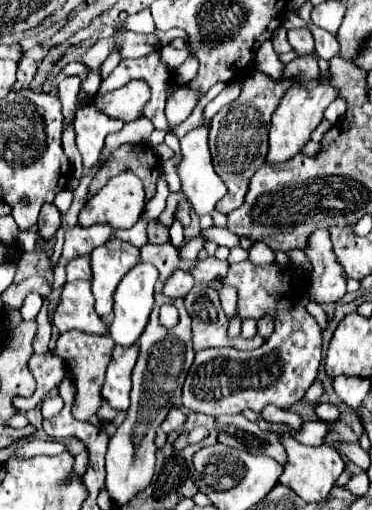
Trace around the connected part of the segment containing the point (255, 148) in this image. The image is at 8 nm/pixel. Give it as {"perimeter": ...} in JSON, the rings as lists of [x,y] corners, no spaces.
{"perimeter":[[[252,71],[242,83],[240,97],[236,97],[232,103],[224,105],[212,117],[212,121],[210,121],[212,165],[214,165],[214,171],[222,177],[222,181],[228,187],[228,193],[218,201],[216,211],[228,215],[230,211],[238,209],[244,203],[244,195],[248,191],[250,177],[266,161],[270,117],[272,117],[274,109],[278,107],[286,87],[290,87],[292,83],[296,83],[296,81],[294,79],[280,79],[278,83],[274,83],[262,71]]]}

